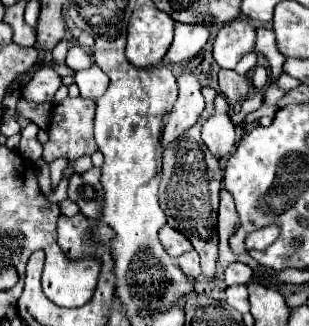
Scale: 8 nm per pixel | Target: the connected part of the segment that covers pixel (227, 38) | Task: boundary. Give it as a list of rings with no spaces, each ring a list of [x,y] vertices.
[[[242,19],[224,23],[214,39],[214,59],[222,69],[234,69],[240,57],[254,51],[256,27]]]

